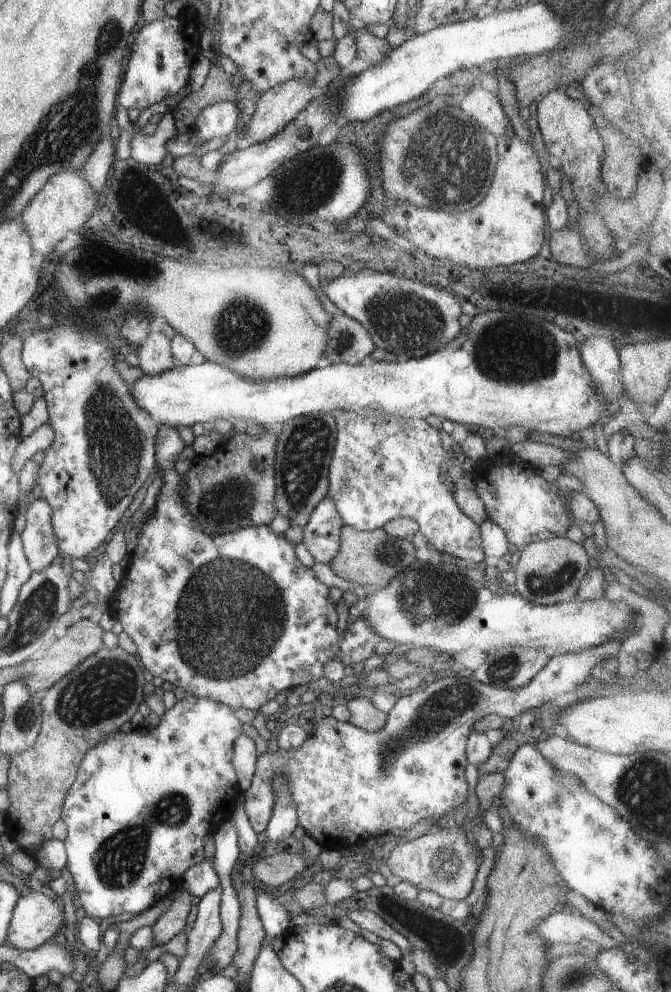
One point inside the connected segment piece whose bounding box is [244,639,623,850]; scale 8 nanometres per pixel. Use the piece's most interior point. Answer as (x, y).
(347, 784)

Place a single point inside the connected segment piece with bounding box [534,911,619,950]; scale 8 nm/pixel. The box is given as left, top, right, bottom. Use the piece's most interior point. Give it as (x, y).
(568, 927)

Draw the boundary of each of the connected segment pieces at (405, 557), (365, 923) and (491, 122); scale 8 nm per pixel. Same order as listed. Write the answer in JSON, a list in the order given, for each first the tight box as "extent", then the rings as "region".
[{"extent":[328,526,416,588],"region":[[[352,526],[340,528],[337,554],[328,562],[329,568],[341,580],[355,582],[364,588],[381,588],[405,567],[416,561],[411,540],[400,539],[387,534],[382,528],[358,531]]]},{"extent":[346,909,412,957],"region":[[[355,909],[349,912],[346,917],[357,924],[360,929],[372,932],[380,939],[387,939],[396,944],[402,956],[406,957],[412,952],[411,943],[374,912],[365,909]]]},{"extent":[458,85,508,137],"region":[[[479,85],[473,86],[469,90],[467,88],[467,93],[458,107],[493,136],[500,137],[504,134],[508,118],[495,93],[483,89]]]}]

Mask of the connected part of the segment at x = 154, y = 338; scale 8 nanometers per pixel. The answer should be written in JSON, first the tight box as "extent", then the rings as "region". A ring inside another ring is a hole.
{"extent":[137,331,178,375],"region":[[[149,331],[137,349],[137,364],[145,375],[158,375],[178,365],[170,351],[170,339],[160,331]]]}

